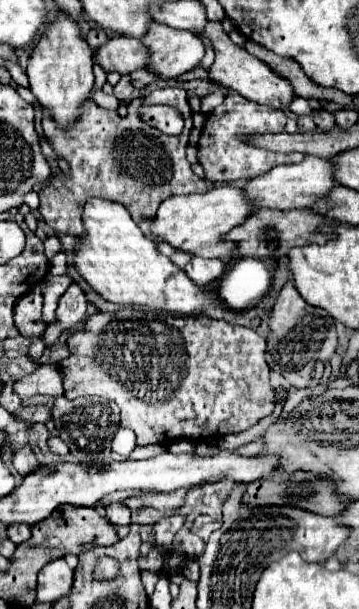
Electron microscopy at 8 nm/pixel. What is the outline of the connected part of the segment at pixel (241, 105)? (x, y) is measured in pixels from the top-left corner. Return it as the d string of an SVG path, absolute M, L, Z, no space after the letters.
M229 89L225 95L225 101L207 115L205 127L201 131L199 147L197 147L199 163L203 165L207 179L213 183L253 179L253 177L259 177L259 175L271 171L277 165L299 163L301 157L305 157L301 153L275 153L275 151L263 149L263 147L247 145L247 141L245 141L245 137L255 137L255 135L263 135L263 133L281 133L283 127L285 127L283 111L247 101L237 91Z

